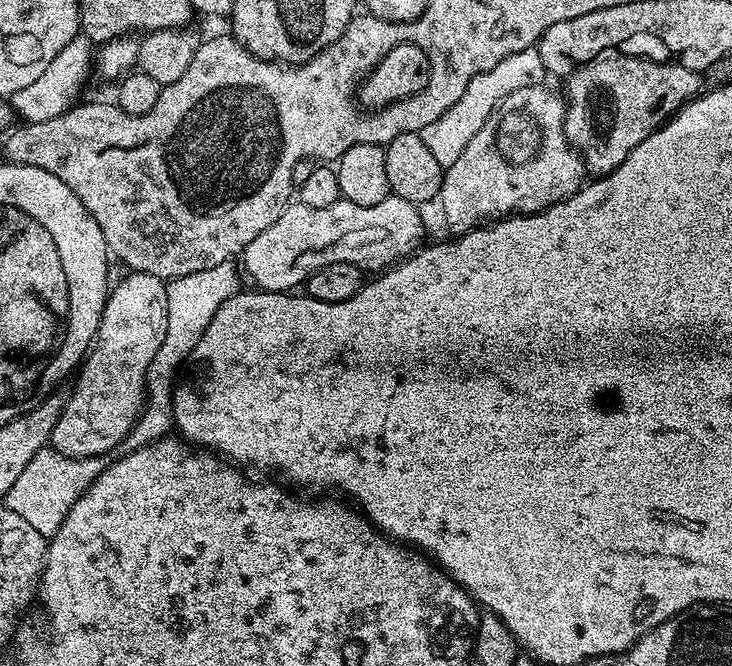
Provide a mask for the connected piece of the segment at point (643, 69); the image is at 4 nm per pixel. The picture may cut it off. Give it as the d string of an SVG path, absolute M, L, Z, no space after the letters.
M605 54L594 58L590 62L581 64L576 68L571 76L567 77L566 84L568 84L568 92L566 91L566 107L564 110L564 133L566 138L572 143L572 147L576 149L576 153L580 155L581 160L584 161L584 167L593 177L599 178L610 174L618 166L622 166L622 162L626 162L626 158L630 153L640 145L644 139L656 131L661 124L665 123L669 118L676 115L685 104L696 99L702 92L702 76L701 73L690 70L686 66L669 62L663 64L660 60L643 60L640 56L616 56L620 54Z

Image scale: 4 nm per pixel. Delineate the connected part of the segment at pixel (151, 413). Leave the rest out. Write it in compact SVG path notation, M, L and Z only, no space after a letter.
M199 272L182 276L184 284L176 284L173 280L167 281L172 287L172 320L167 320L166 337L162 346L154 354L154 359L147 367L145 388L144 411L140 413L134 427L128 432L123 442L125 451L140 449L144 445L152 444L166 436L175 423L173 418L173 394L177 379L176 368L191 357L193 348L198 344L205 333L200 324L208 327L211 318L217 313L218 305L208 304L208 308L200 308L204 304L204 296L196 296L196 292L188 292L192 288L192 280L200 280Z

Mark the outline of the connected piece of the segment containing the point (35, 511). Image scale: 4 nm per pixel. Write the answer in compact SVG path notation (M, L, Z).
M51 446L42 447L7 492L4 506L22 514L22 518L26 519L34 530L38 530L46 538L51 538L60 529L74 502L93 484L107 465L107 461L101 456L76 459Z

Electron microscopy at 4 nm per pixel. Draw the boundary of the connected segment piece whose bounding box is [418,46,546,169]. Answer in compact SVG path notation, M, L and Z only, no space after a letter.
M536 47L518 50L518 54L510 54L502 58L498 66L490 66L490 70L479 72L470 82L470 86L466 86L462 98L458 98L458 102L454 102L454 106L450 106L450 110L446 110L446 114L438 118L438 122L430 122L430 126L426 126L418 135L422 138L422 142L426 142L430 154L438 158L438 162L444 169L454 166L454 161L462 155L462 150L466 150L470 138L474 138L474 134L482 130L486 118L490 118L492 111L509 94L514 90L543 85L545 80L546 73L542 66L542 58Z

